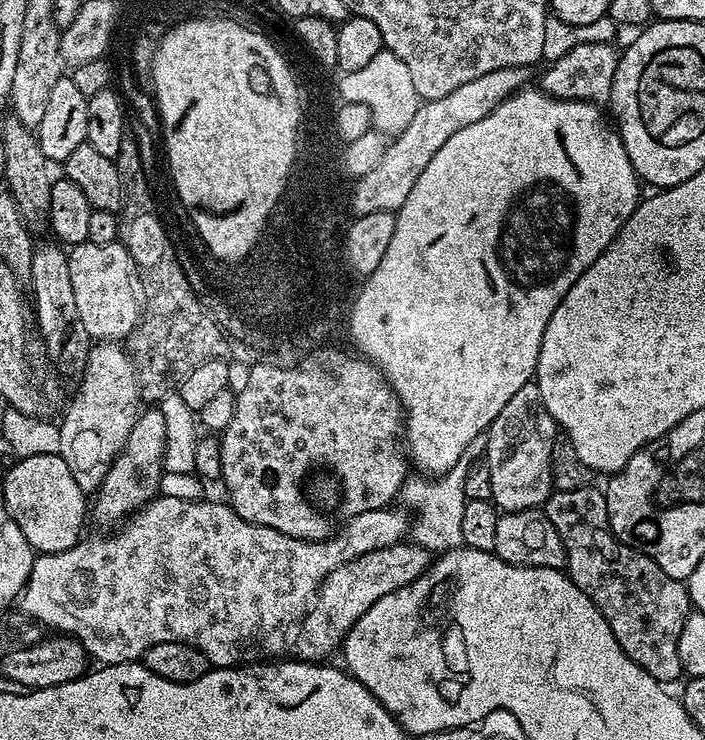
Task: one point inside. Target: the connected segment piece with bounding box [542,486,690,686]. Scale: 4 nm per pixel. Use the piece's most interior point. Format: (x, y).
(645, 608)

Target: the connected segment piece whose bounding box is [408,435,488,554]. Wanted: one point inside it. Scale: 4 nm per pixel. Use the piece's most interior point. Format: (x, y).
(438, 526)

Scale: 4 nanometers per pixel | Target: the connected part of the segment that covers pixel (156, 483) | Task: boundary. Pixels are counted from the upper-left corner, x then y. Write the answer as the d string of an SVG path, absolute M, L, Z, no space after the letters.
M158 408L148 409L137 415L126 446L116 456L106 478L103 479L102 486L94 494L93 499L95 500L92 500L90 514L100 524L114 523L113 525L115 525L123 521L155 499L161 491L160 484L164 478L164 417Z

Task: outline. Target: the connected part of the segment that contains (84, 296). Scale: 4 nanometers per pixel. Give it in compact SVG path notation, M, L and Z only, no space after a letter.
M85 242L75 245L68 252L68 265L70 266L70 282L74 286L74 299L78 301L78 314L82 314L82 322L86 325L88 335L96 342L123 341L129 336L128 328L131 327L132 307L138 300L138 292L134 287L134 265L123 243L98 246Z

